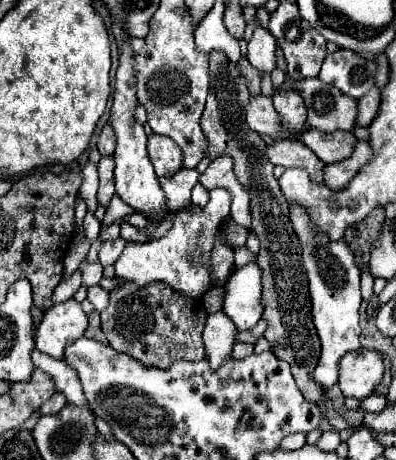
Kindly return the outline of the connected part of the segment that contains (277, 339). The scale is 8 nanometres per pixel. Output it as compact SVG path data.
M209 52L209 70L211 70L211 86L207 96L207 106L201 116L201 130L209 140L211 158L219 154L227 154L235 162L235 174L249 190L251 196L251 214L253 214L253 230L261 240L261 250L257 256L257 264L263 270L263 302L267 320L265 338L273 350L273 354L291 366L291 374L295 378L297 388L303 392L307 400L321 402L325 392L319 384L313 384L309 372L317 366L321 344L317 330L311 320L311 296L309 284L305 276L305 268L301 264L301 244L289 220L289 202L285 200L277 180L273 178L273 164L265 160L265 142L257 132L253 132L245 124L243 106L249 100L249 90L245 80L241 80L239 68L231 62L223 52Z

